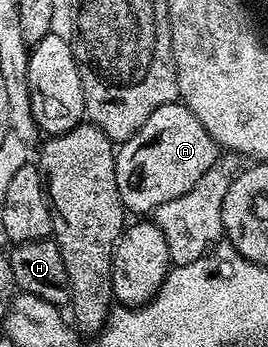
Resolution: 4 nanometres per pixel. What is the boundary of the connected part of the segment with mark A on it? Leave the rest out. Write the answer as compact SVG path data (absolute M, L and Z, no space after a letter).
M175 103L152 111L148 123L132 139L121 142L114 155L116 187L123 206L131 214L138 213L134 215L149 214L160 203L168 203L168 199L176 199L196 187L196 179L216 164L219 156L220 147L189 107Z

